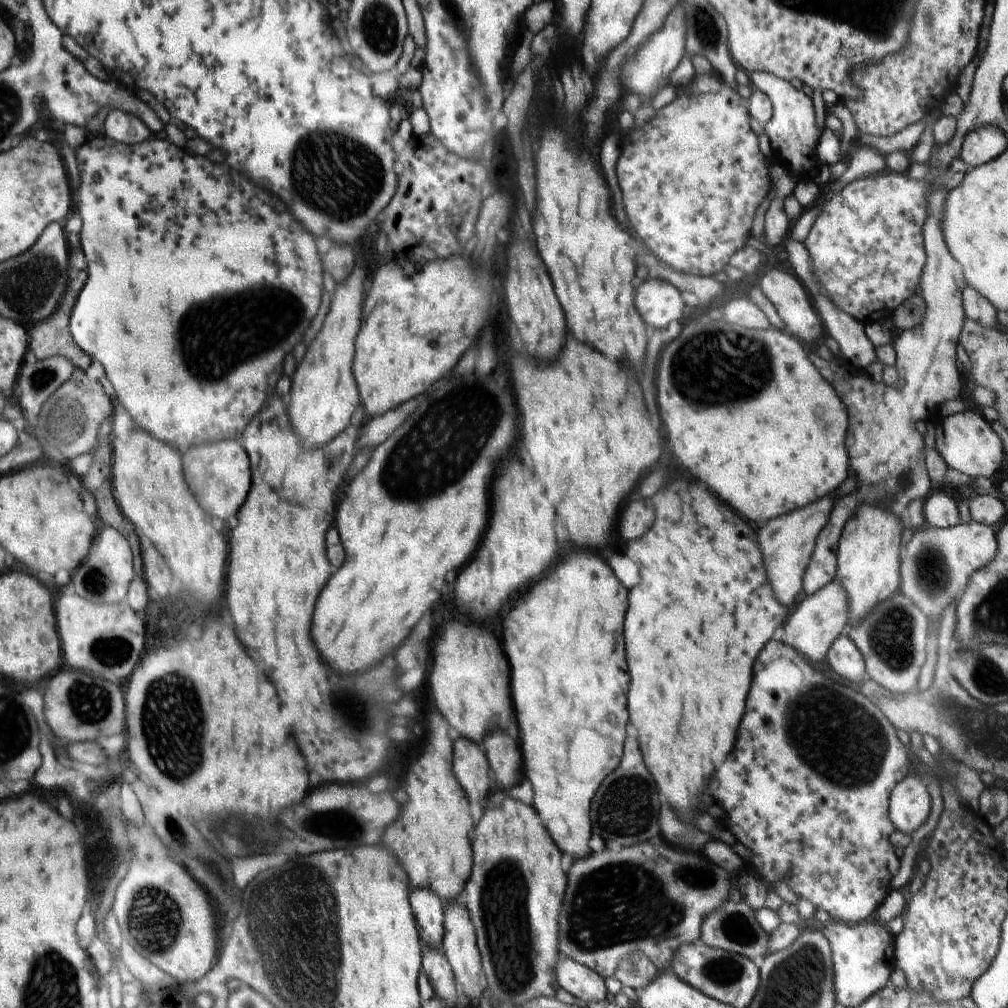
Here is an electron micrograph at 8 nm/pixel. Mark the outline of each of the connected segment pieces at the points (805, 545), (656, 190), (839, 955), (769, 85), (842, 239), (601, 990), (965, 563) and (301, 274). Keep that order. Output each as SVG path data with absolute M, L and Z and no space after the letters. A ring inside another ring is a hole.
M828 494L828 498L820 498L820 502L812 502L812 506L804 506L786 516L770 520L758 530L760 550L764 554L764 564L768 568L766 572L770 576L768 582L770 582L770 588L772 588L776 600L782 606L792 605L798 592L803 589L802 578L812 557L816 538L826 526L830 512L838 500L840 500L840 496Z
M714 71L708 74L696 75L692 80L692 86L676 87L676 99L670 102L666 108L660 108L656 112L656 116L652 120L648 120L642 128L636 128L634 132L630 132L620 160L616 164L616 174L618 174L618 184L620 184L620 192L624 196L622 204L624 210L632 222L632 226L636 228L638 236L646 242L646 246L662 260L665 265L687 274L698 274L706 277L719 277L723 275L725 267L730 261L730 256L736 254L738 250L742 250L748 244L752 237L752 225L756 208L760 206L760 202L764 200L764 196L768 195L770 188L770 163L768 158L762 154L759 146L759 138L752 130L750 125L750 116L748 110L748 102L746 99L736 96L734 90L730 90L726 86L726 82L722 82Z
M831 920L824 926L834 966L834 991L836 1003L842 1006L860 1006L870 994L884 988L896 972L893 934L888 928L876 924L846 924Z
M747 72L751 78L751 86L768 96L773 114L770 121L764 126L764 131L770 146L776 156L792 174L796 174L796 180L806 182L816 181L816 172L821 162L816 157L816 145L824 130L816 126L813 100L801 90L796 90L790 81L779 78L770 72Z
M956 154L950 168L940 174L936 182L910 180L906 173L891 173L886 170L884 174L870 174L848 184L828 204L824 204L824 210L814 222L814 228L804 244L812 256L818 280L834 294L834 304L840 308L840 312L846 312L850 318L854 316L860 322L888 320L892 318L894 310L918 290L920 274L926 262L926 252L922 246L922 224L928 210L928 192L934 186L942 186L948 190L960 186L965 172L964 158Z
M560 957L556 965L556 980L560 988L584 1002L606 1000L607 989L604 979L588 966L579 964L567 957Z
M975 521L948 528L934 528L928 524L920 528L914 529L910 542L902 548L898 590L926 614L928 621L938 624L942 612L962 598L970 574L981 570L996 557L997 534L992 526Z
M106 134L102 136L85 136L84 142L75 150L77 169L80 175L78 189L78 212L82 218L82 252L88 262L88 286L84 286L84 294L80 294L80 302L76 302L76 312L72 314L72 339L82 350L88 350L92 358L96 358L106 370L108 380L112 382L120 402L126 406L130 416L138 426L152 432L160 440L172 444L180 452L186 452L190 446L200 442L216 442L222 438L236 438L242 434L248 420L258 412L262 402L276 390L276 382L282 376L284 356L293 352L295 346L310 327L310 322L318 312L322 296L323 262L318 257L318 240L312 238L284 208L284 204L256 188L256 184L248 182L246 176L234 174L228 164L210 162L204 156L192 156L168 140L147 138L142 144L130 146L126 154L127 144L116 142ZM210 196L216 202L192 202L192 198Z

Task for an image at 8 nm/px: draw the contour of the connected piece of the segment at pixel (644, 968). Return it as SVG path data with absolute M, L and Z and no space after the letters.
M628 954L620 960L613 977L620 984L638 992L640 988L644 988L652 982L656 978L656 974L658 974L658 970L650 962L650 958L646 958L646 954Z

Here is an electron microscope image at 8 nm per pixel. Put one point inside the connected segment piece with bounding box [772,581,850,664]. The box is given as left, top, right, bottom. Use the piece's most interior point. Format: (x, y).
(821, 618)

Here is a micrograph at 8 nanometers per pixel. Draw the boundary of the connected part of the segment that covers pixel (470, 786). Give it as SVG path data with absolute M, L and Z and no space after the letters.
M458 738L454 742L452 768L458 784L462 786L462 790L466 790L468 800L486 804L490 790L490 764L480 746L482 745L474 744L468 738Z

